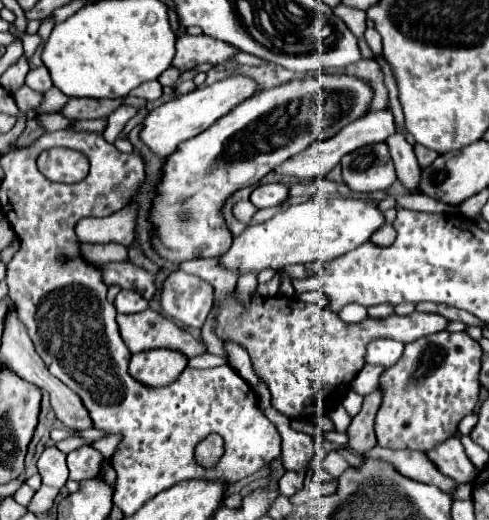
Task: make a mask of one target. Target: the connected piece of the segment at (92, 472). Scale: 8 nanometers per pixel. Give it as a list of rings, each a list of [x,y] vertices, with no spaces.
[[[82,446],[74,452],[68,454],[68,470],[70,470],[70,480],[90,480],[96,478],[102,470],[102,454],[94,450],[92,446]]]

